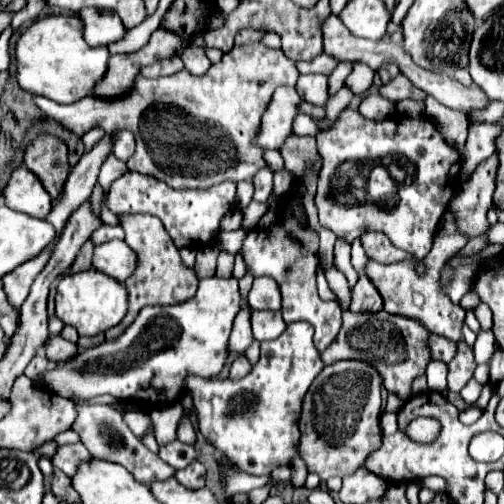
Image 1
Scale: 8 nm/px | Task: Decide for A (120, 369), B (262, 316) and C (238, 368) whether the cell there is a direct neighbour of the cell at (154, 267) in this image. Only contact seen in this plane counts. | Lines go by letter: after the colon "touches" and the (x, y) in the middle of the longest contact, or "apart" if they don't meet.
A: touches (154, 305)
B: apart
C: apart

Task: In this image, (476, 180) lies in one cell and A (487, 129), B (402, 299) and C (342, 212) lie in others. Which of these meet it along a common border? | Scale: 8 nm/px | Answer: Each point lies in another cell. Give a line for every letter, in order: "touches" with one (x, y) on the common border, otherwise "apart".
A: touches (478, 165)
B: touches (454, 227)
C: touches (453, 196)

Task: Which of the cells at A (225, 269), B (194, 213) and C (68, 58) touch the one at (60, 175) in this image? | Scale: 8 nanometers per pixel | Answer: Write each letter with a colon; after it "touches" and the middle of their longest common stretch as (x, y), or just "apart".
A: apart
B: apart
C: apart

